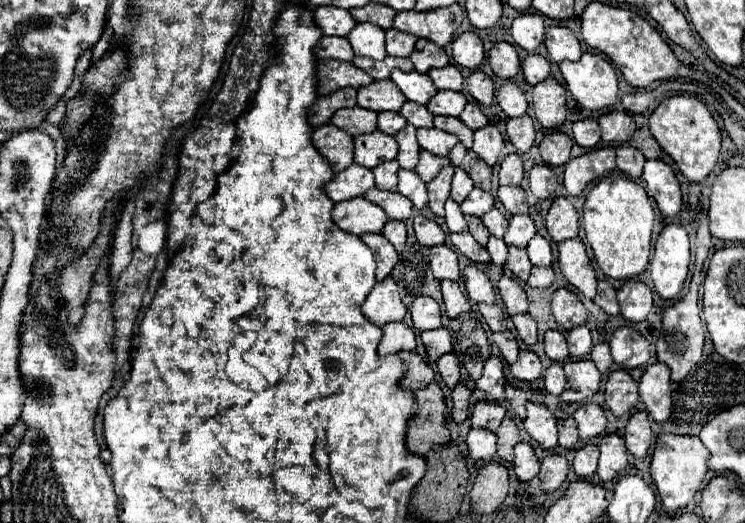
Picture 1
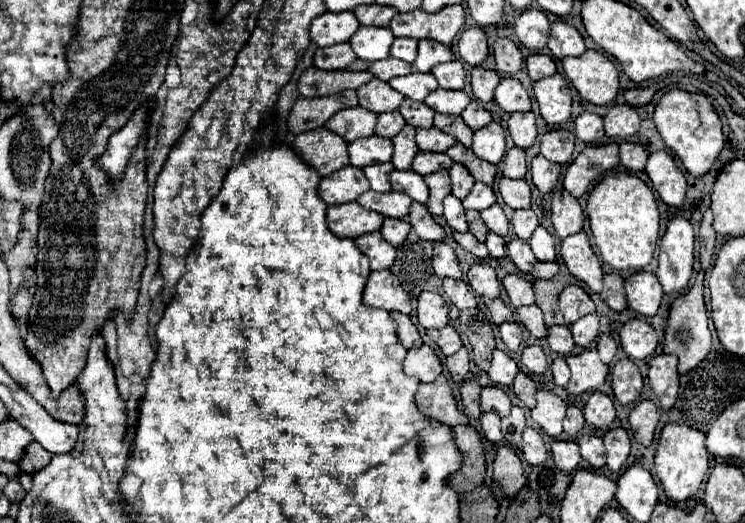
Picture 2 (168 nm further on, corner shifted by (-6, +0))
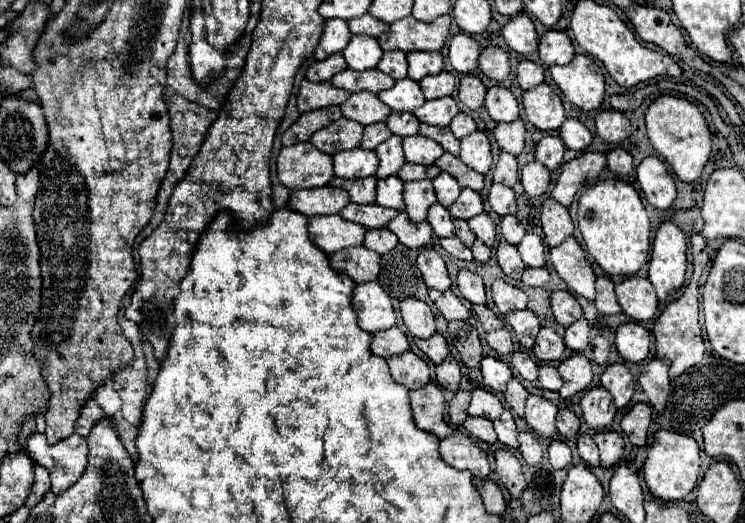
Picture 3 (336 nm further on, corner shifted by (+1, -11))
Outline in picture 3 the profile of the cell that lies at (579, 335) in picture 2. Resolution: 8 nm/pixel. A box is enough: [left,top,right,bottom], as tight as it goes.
[564,317,590,353]

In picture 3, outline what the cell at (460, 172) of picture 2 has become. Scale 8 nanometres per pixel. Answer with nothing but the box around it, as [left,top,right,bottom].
[434,173,460,207]

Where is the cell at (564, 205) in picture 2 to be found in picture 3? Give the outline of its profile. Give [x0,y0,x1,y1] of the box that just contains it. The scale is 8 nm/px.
[540,197,574,247]

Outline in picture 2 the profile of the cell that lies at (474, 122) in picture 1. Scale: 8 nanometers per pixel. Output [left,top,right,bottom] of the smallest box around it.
[461,102,491,130]

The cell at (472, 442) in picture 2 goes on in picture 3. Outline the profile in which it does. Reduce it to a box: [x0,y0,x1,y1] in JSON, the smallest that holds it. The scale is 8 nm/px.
[440,433,490,479]

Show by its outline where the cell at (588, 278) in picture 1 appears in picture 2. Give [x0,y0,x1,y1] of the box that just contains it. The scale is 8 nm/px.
[561,230,603,292]

